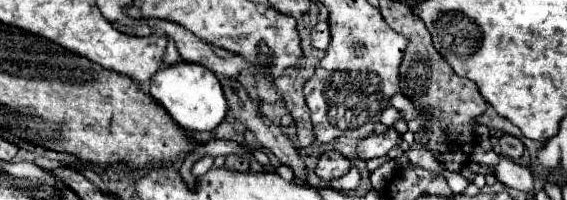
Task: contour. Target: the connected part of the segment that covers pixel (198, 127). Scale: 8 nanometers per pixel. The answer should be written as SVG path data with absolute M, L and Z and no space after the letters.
M178 63L160 69L150 79L150 95L172 115L172 119L188 131L214 131L226 117L228 105L218 77L196 63Z

